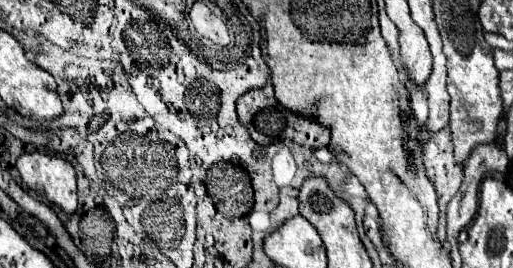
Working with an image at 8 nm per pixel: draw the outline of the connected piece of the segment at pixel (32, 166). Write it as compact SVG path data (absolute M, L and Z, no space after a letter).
M25 153L17 159L17 169L25 185L37 185L47 201L61 207L67 215L77 211L77 181L75 181L75 169L71 163L59 159L59 157L47 157L41 153Z

